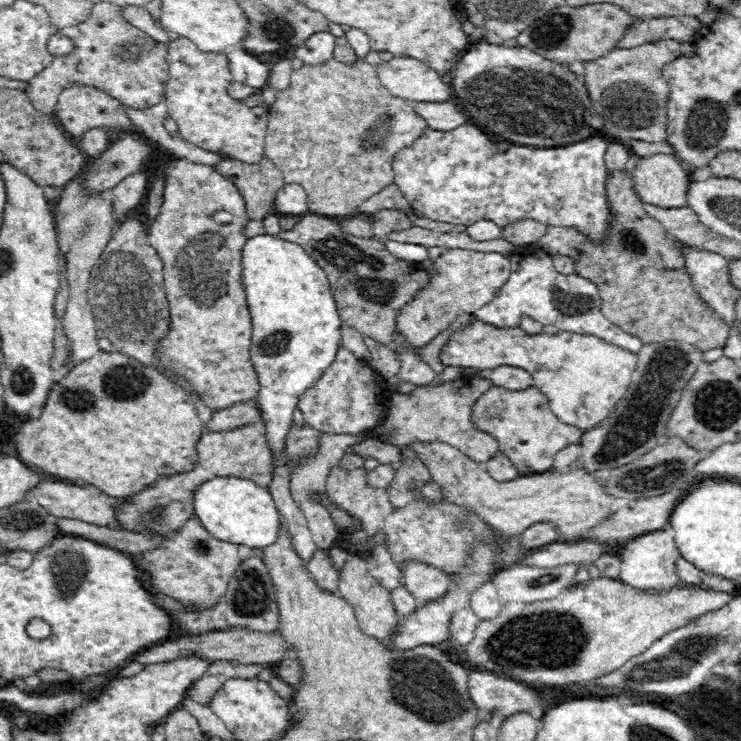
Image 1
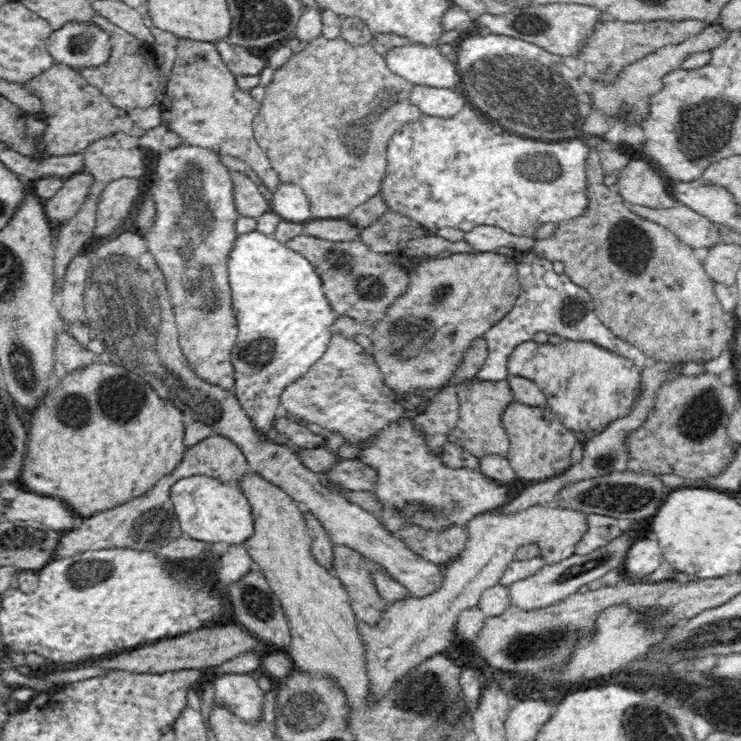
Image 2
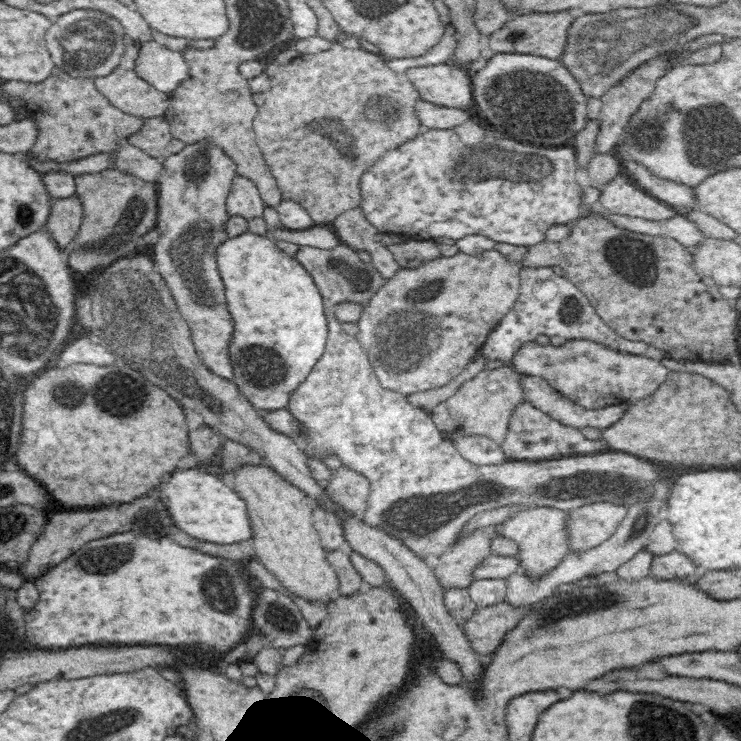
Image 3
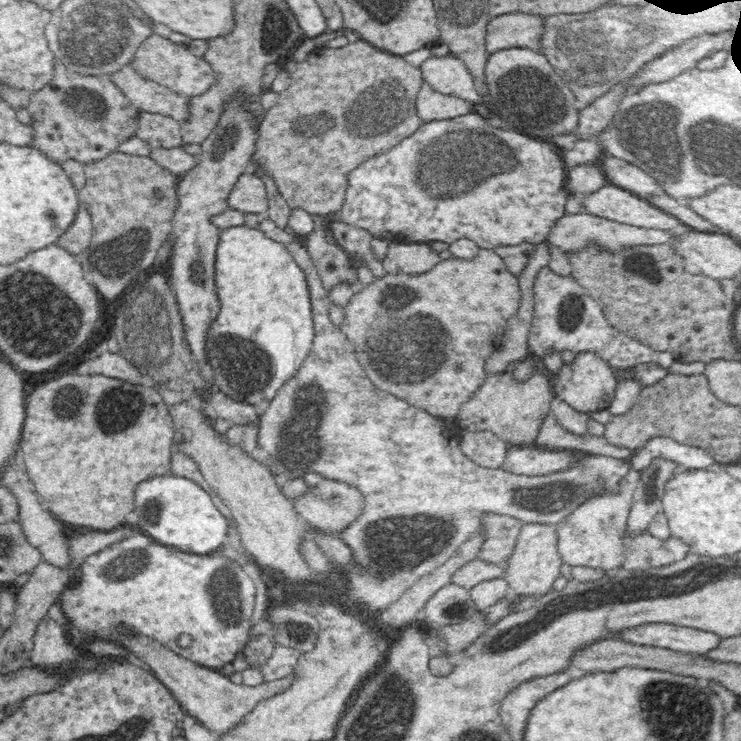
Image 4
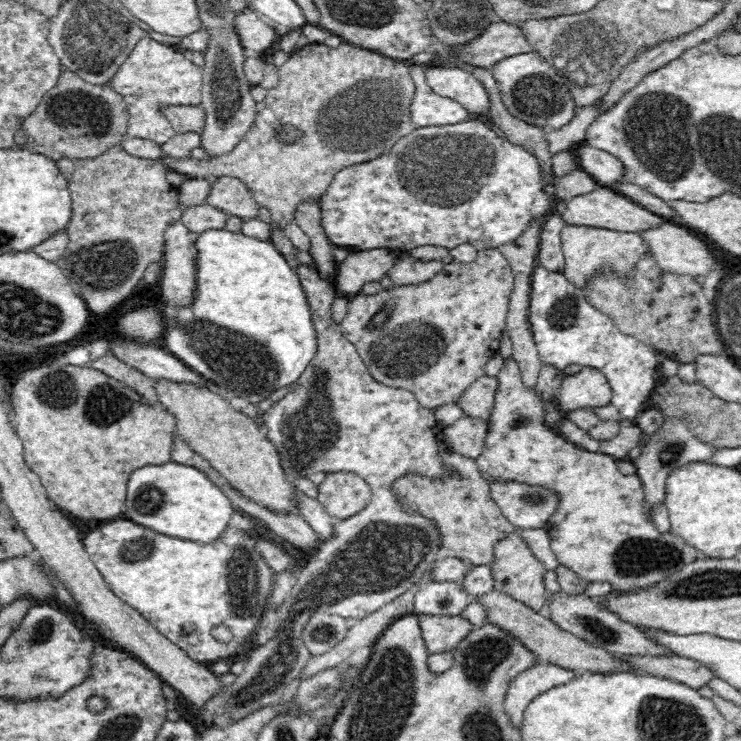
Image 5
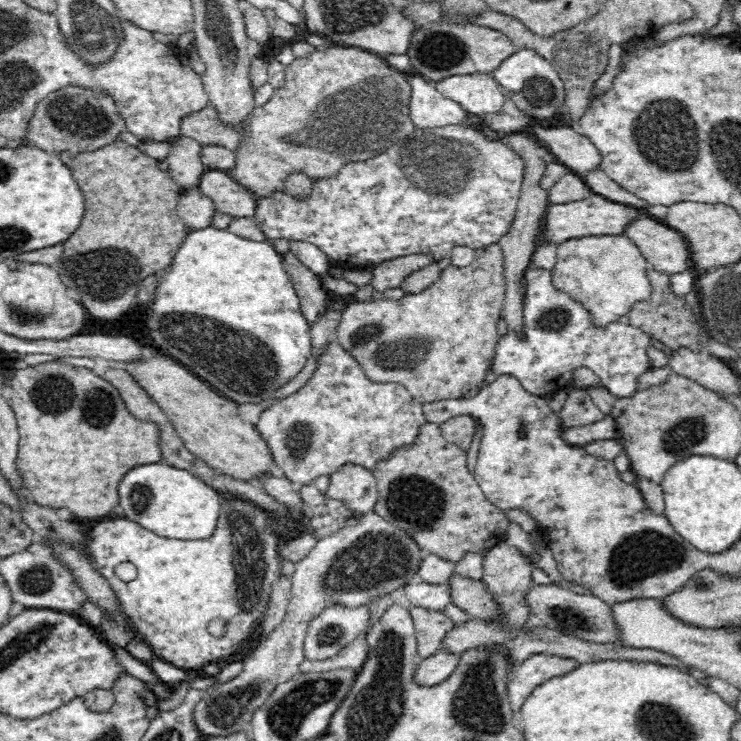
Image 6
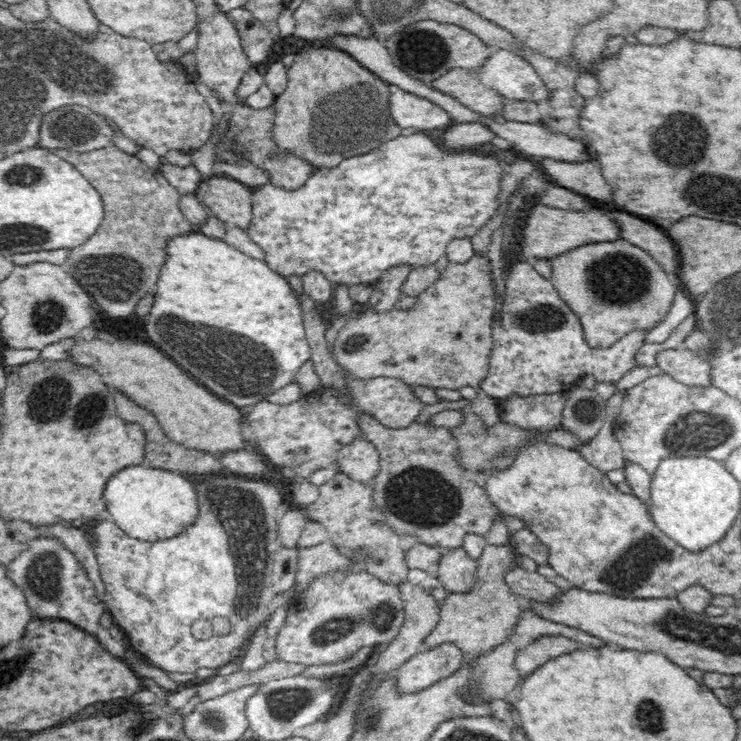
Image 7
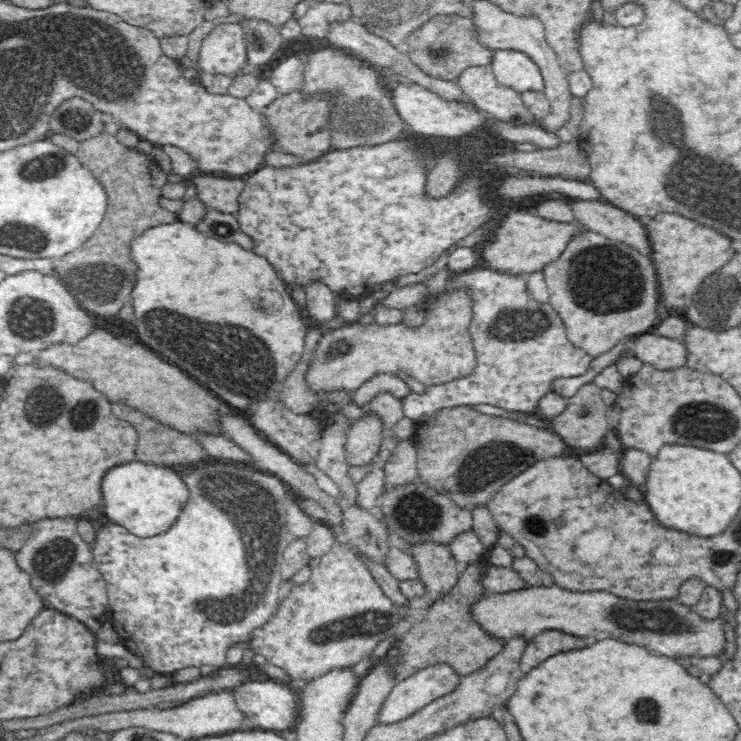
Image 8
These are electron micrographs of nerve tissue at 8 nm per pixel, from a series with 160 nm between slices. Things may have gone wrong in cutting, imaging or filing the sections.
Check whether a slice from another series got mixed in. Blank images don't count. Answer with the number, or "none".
none

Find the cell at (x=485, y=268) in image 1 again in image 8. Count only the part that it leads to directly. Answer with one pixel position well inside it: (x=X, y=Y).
(x=439, y=352)

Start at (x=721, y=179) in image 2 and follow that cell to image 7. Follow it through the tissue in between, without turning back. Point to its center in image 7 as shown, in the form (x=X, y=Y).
(x=711, y=252)

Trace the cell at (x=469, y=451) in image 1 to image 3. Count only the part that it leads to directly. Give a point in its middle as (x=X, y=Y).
(x=483, y=407)

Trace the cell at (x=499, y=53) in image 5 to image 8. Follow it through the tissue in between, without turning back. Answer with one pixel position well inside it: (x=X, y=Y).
(x=444, y=47)

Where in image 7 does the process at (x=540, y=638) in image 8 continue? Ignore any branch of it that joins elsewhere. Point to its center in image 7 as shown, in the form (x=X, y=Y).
(x=549, y=647)

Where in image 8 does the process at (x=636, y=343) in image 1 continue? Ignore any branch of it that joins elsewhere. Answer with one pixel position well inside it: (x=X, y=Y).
(x=520, y=346)

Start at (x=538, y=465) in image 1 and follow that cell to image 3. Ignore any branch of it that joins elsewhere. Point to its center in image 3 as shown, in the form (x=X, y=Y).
(x=533, y=437)

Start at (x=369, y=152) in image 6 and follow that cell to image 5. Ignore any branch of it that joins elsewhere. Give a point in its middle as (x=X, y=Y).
(x=334, y=108)

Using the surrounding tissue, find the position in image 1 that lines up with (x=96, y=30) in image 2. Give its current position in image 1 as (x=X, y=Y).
(x=97, y=29)

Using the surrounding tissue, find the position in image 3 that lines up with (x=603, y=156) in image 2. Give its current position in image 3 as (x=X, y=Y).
(x=605, y=159)

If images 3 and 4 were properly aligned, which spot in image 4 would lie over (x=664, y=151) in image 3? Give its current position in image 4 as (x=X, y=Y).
(x=664, y=156)

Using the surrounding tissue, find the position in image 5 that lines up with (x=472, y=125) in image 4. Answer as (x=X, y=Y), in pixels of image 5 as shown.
(x=473, y=131)

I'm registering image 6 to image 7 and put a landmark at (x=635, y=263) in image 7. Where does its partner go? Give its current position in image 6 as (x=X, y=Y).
(x=623, y=258)

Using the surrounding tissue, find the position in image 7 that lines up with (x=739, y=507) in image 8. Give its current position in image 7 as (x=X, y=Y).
(x=733, y=512)

